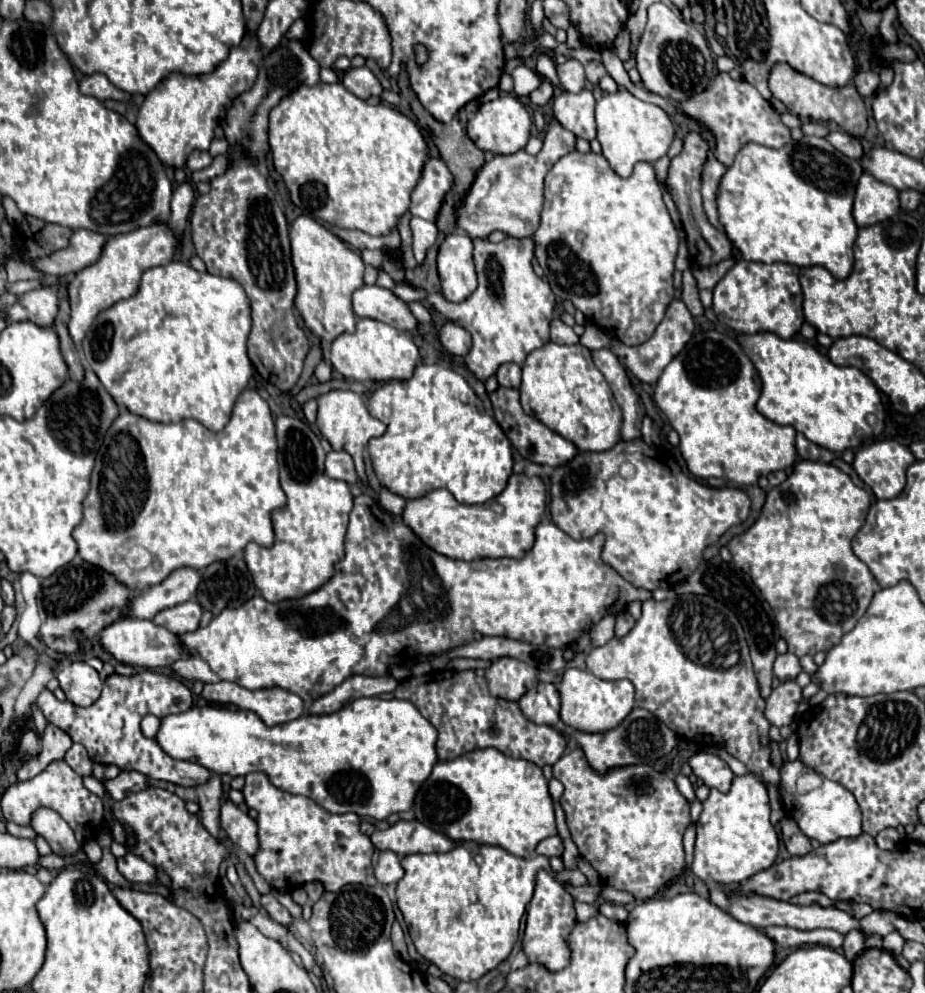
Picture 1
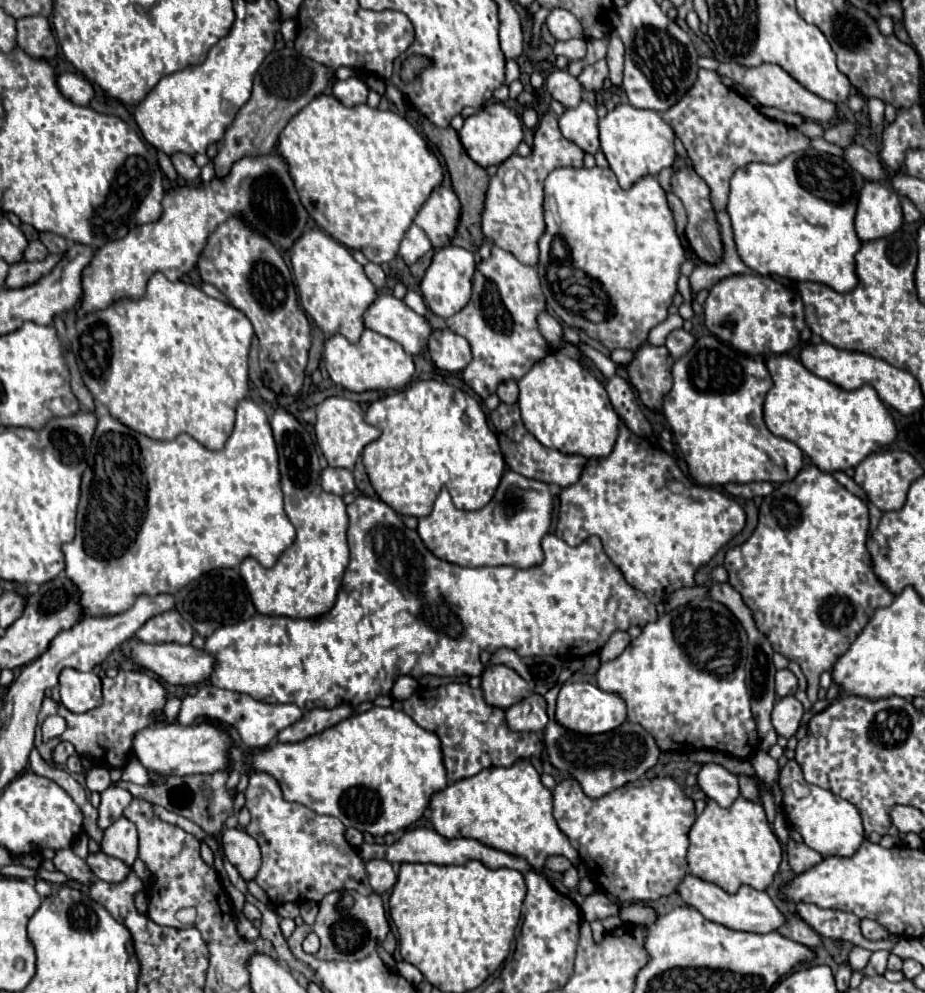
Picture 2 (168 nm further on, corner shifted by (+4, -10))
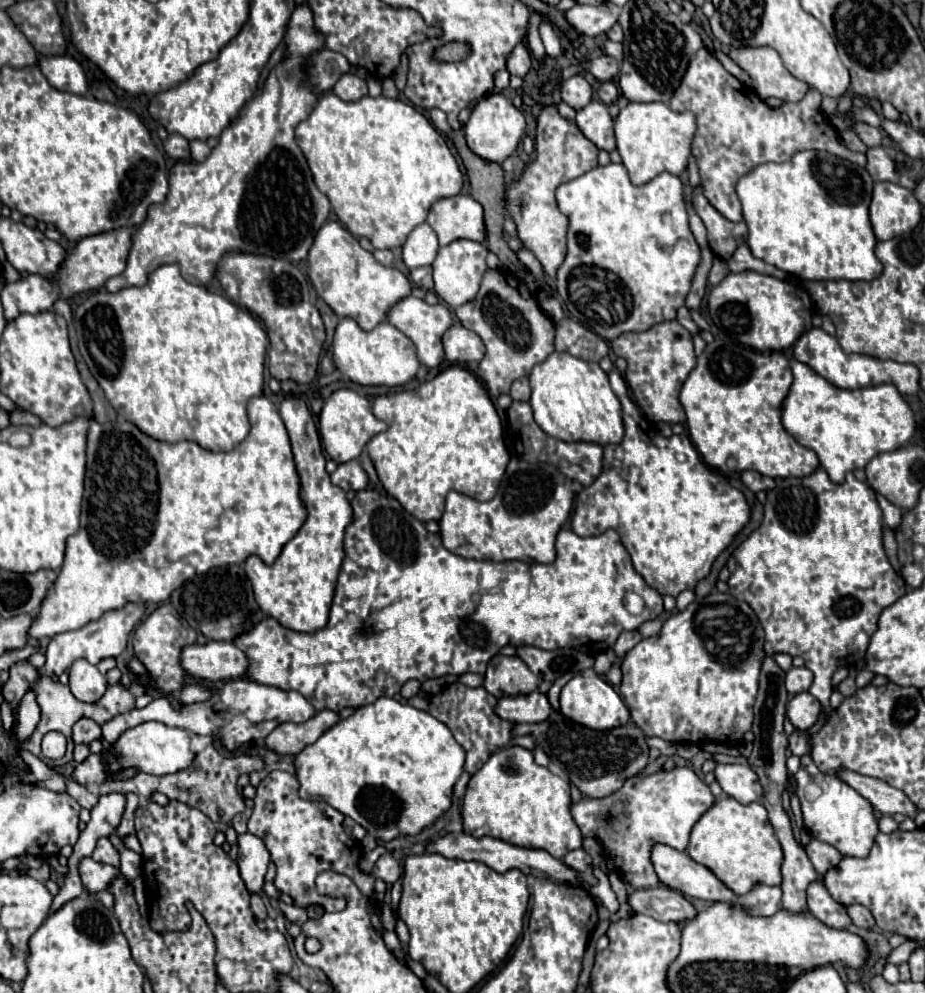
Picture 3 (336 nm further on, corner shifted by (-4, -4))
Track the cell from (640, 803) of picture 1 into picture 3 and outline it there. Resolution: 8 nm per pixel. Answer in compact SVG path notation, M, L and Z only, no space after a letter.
M674 767L672 771L658 771L654 775L636 775L610 797L584 797L580 803L572 805L572 817L584 837L594 837L602 843L624 883L634 889L646 889L660 885L652 871L652 845L666 843L684 851L694 823L714 805L714 801L716 797L708 785L690 767Z

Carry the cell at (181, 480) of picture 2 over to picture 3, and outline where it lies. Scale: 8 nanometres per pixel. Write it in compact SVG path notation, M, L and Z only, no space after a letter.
M265 395L254 397L248 401L248 417L250 417L250 433L248 437L230 453L212 453L202 449L200 445L192 441L182 441L182 443L162 443L156 441L148 435L144 435L136 425L128 423L126 419L118 417L116 423L96 423L94 419L90 421L88 435L86 435L86 483L84 483L84 503L82 503L82 515L80 515L80 531L72 537L68 537L66 545L66 557L64 565L60 569L60 575L48 595L44 597L40 611L36 613L28 637L54 637L64 631L80 629L82 625L102 617L102 613L110 609L122 609L126 603L162 603L166 601L174 589L178 589L186 579L198 573L206 573L212 567L222 567L222 565L240 565L246 561L250 555L258 555L266 565L272 565L274 559L280 555L282 547L298 533L306 519L306 507L304 501L300 499L300 477L294 465L292 449L290 449L290 439L286 435L284 421L278 413L276 405Z

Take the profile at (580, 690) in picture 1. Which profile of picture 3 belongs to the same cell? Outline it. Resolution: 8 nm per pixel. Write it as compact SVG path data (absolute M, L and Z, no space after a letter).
M588 673L572 677L560 691L560 713L588 729L614 729L618 725L626 725L630 719L630 711L624 705L622 697L614 691L614 687L600 675Z

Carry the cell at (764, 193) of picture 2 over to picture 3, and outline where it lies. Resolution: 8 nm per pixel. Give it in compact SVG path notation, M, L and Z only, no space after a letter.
M798 151L786 163L764 163L744 175L736 193L742 203L744 221L750 229L748 247L754 257L776 265L778 269L808 281L870 281L882 273L882 263L874 255L878 243L870 219L868 207L872 199L872 177L866 169L830 155L826 151Z

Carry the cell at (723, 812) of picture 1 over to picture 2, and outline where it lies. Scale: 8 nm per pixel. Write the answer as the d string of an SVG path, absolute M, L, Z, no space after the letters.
M738 797L728 809L716 801L708 801L690 829L688 867L690 873L702 881L722 887L726 893L736 893L740 885L750 885L764 891L778 871L782 847L778 837L766 821L766 813L758 801Z

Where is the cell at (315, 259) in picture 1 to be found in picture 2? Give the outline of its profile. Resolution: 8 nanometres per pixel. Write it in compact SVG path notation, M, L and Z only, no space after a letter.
M322 229L304 231L290 253L300 305L306 315L314 319L324 335L344 335L348 341L356 343L364 331L362 313L378 295L372 281L364 275L362 265L354 261L352 253L342 243L334 241Z

